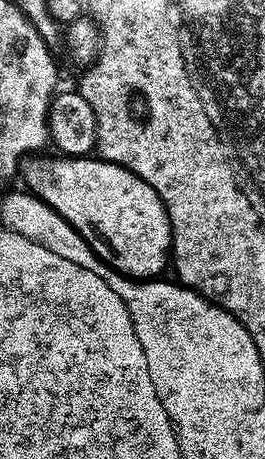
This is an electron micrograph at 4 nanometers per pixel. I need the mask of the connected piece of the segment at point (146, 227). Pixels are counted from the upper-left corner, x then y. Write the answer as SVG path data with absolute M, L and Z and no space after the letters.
M31 155L20 166L20 181L81 235L94 254L127 277L154 279L172 257L170 220L164 203L144 179L97 156Z

